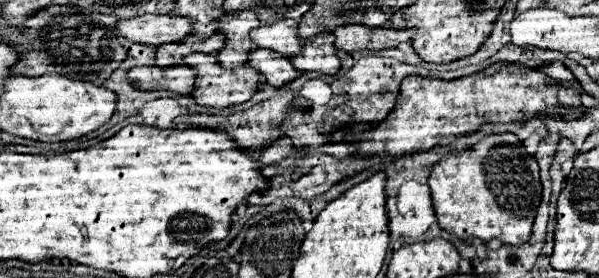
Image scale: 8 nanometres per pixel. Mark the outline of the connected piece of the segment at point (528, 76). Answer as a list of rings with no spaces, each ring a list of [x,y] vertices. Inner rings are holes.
[[[495,63],[485,71],[453,81],[405,77],[397,97],[397,109],[371,131],[359,135],[355,143],[361,155],[401,157],[415,151],[429,151],[447,137],[461,137],[477,131],[483,123],[511,123],[535,117],[583,117],[583,91],[565,87],[549,75],[513,63]]]

